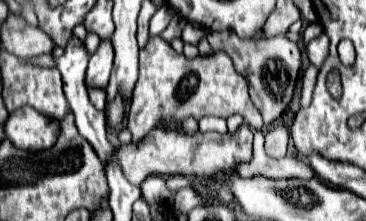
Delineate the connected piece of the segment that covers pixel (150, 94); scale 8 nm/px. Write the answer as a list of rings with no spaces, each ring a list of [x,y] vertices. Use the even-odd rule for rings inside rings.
[[[150,37],[146,47],[140,49],[138,71],[138,81],[132,89],[132,101],[126,117],[126,125],[132,133],[134,143],[140,141],[152,127],[160,125],[162,119],[172,121],[184,119],[188,115],[192,115],[194,119],[200,119],[204,115],[226,119],[234,113],[240,113],[252,131],[262,129],[262,115],[250,101],[248,83],[240,73],[236,73],[232,59],[224,51],[186,59],[184,55],[176,53],[162,37]]]

